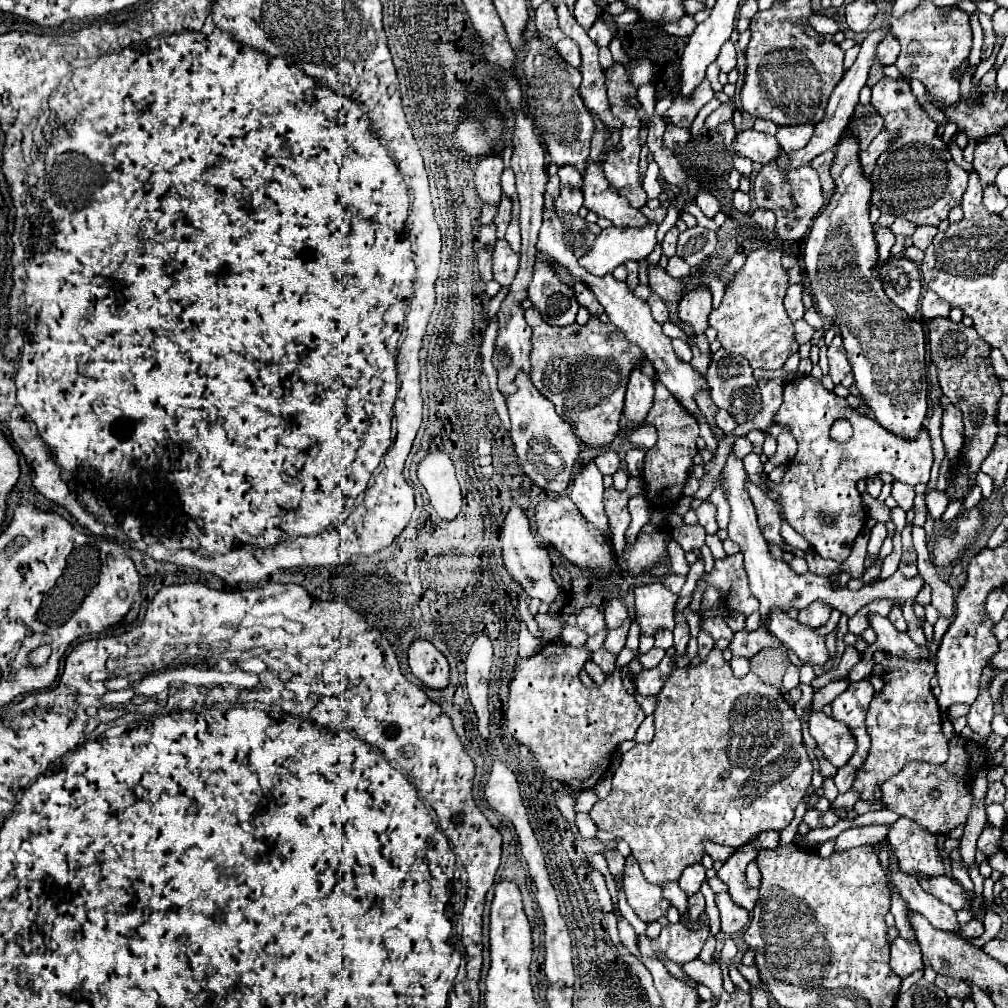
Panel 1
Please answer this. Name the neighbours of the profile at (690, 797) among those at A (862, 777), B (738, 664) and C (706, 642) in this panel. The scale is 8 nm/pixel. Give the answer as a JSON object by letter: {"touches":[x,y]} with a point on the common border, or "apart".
{"A":"apart","B":{"touches":[734,674]},"C":{"touches":[707,655]}}

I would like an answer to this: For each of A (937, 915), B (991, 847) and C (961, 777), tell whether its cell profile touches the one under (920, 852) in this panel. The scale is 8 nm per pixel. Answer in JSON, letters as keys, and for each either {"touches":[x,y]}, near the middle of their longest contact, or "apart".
{"A":{"touches":[898,862]},"B":"apart","C":{"touches":[919,824]}}

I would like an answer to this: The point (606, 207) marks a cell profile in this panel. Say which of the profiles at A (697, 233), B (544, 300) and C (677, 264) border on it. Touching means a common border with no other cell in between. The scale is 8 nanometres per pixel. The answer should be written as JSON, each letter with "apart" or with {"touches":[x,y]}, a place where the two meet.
{"A":"apart","B":"apart","C":"apart"}

